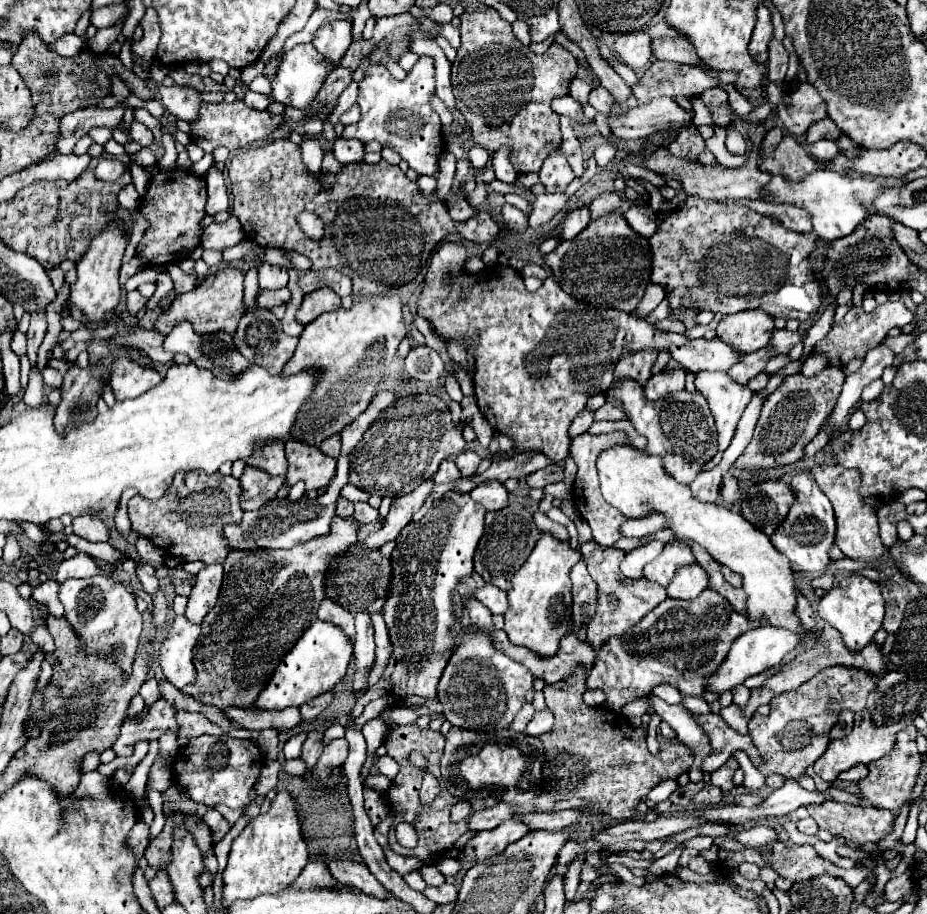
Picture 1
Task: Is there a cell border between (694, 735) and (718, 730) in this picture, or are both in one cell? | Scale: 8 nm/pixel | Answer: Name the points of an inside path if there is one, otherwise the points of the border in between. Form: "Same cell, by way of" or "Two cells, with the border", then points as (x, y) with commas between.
Two cells, with the border (694, 716), (696, 721), (708, 731), (710, 741), (712, 742), (713, 754), (703, 763), (704, 773)

